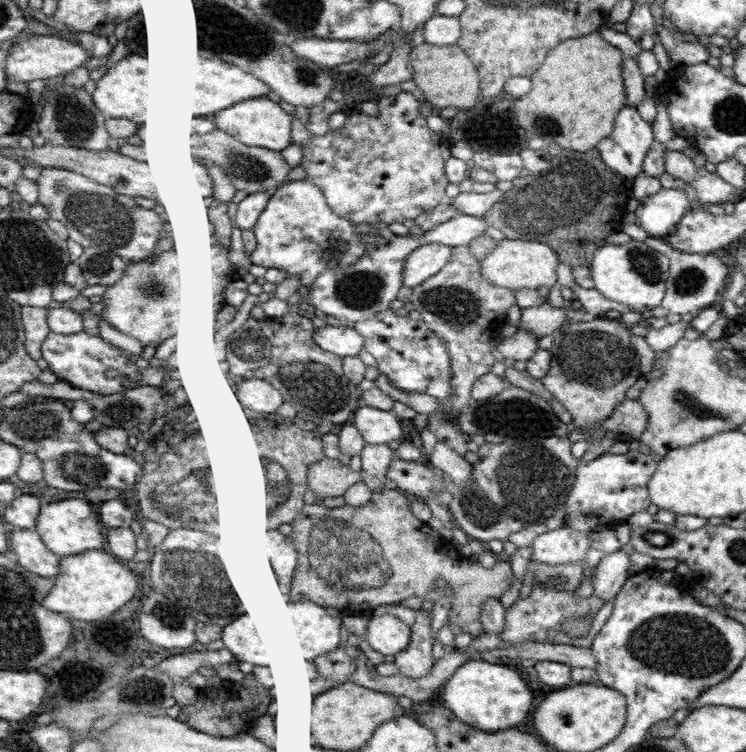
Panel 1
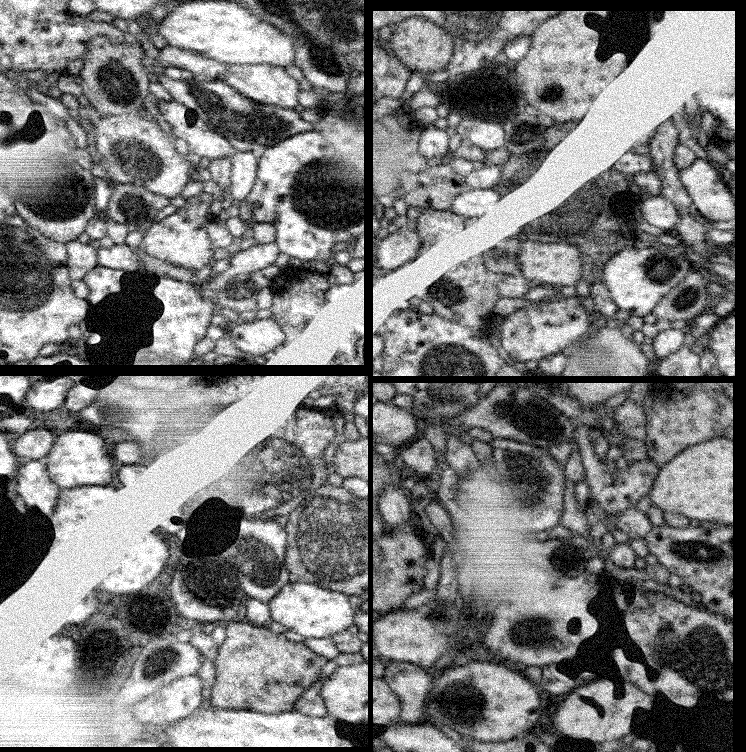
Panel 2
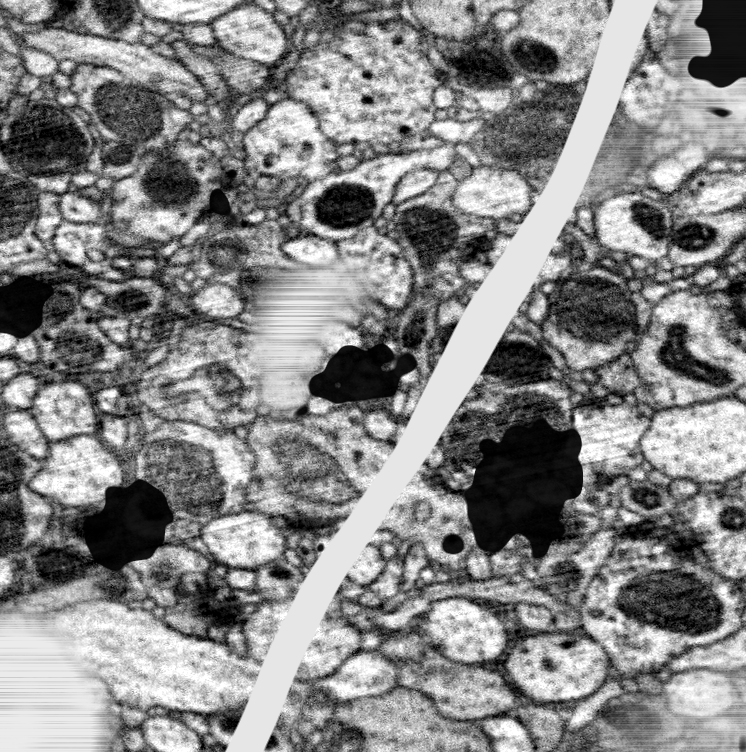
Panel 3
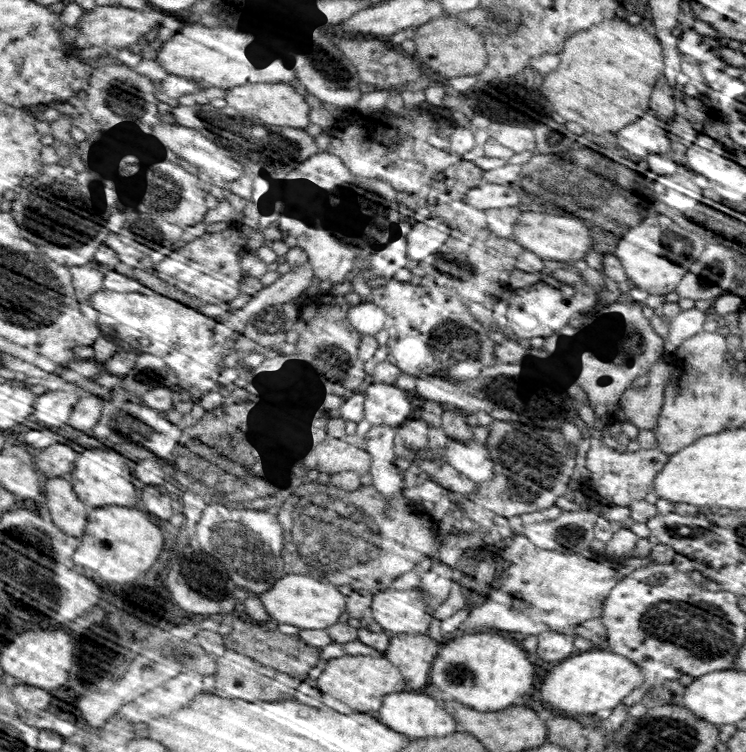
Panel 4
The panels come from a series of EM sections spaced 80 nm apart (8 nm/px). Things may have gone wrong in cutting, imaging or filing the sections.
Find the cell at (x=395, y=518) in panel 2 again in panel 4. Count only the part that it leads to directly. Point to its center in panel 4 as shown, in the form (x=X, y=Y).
(x=386, y=479)

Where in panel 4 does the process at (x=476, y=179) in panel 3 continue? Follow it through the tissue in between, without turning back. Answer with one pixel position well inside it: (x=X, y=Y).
(x=555, y=238)

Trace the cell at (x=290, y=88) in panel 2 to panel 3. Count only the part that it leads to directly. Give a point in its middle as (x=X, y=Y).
(x=249, y=33)

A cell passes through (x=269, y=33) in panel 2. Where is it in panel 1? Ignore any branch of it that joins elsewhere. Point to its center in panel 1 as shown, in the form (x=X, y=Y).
(x=135, y=89)

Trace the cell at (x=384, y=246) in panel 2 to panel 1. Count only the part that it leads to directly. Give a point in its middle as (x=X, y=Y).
(x=426, y=262)

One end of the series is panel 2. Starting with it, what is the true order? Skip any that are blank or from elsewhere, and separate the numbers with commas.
2, 4, 1, 3

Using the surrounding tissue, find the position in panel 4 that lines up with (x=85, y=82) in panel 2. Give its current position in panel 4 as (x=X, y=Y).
(x=96, y=113)

